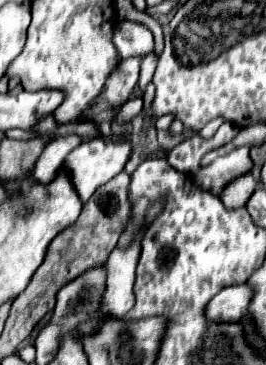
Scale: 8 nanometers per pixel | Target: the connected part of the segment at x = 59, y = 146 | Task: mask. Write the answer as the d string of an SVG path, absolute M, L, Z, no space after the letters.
M66 135L66 137L60 137L60 139L54 139L50 141L44 151L40 153L36 165L34 165L34 171L32 171L32 177L38 181L38 183L50 183L50 179L54 179L54 173L56 169L64 163L66 155L80 145L80 137L78 135Z

